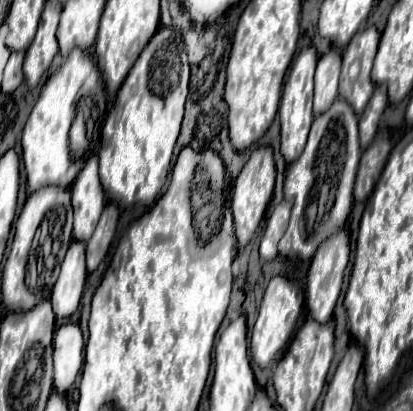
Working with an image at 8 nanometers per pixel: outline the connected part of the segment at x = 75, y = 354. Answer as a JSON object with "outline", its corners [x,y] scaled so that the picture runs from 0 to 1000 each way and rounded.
{"outline":[[[150,788],[136,798],[131,842],[131,944],[155,959],[189,920],[203,881],[203,822],[189,788]]]}

